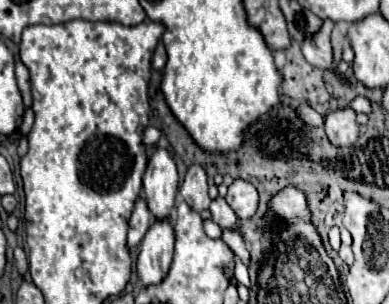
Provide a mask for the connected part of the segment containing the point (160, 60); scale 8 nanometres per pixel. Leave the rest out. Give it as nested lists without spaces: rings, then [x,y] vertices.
[[[158,43],[156,51],[154,51],[154,57],[152,57],[152,67],[154,67],[156,71],[162,71],[162,69],[166,67],[166,59],[168,59],[166,49],[164,49],[164,45],[162,45],[162,43]]]

